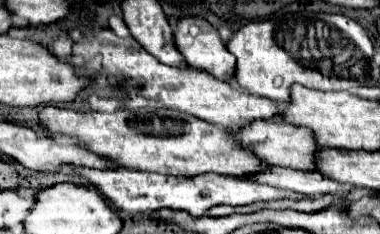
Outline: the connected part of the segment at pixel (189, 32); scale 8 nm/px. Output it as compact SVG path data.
M176 19L174 45L184 55L190 67L204 69L222 81L232 77L236 59L224 49L224 41L206 19Z

